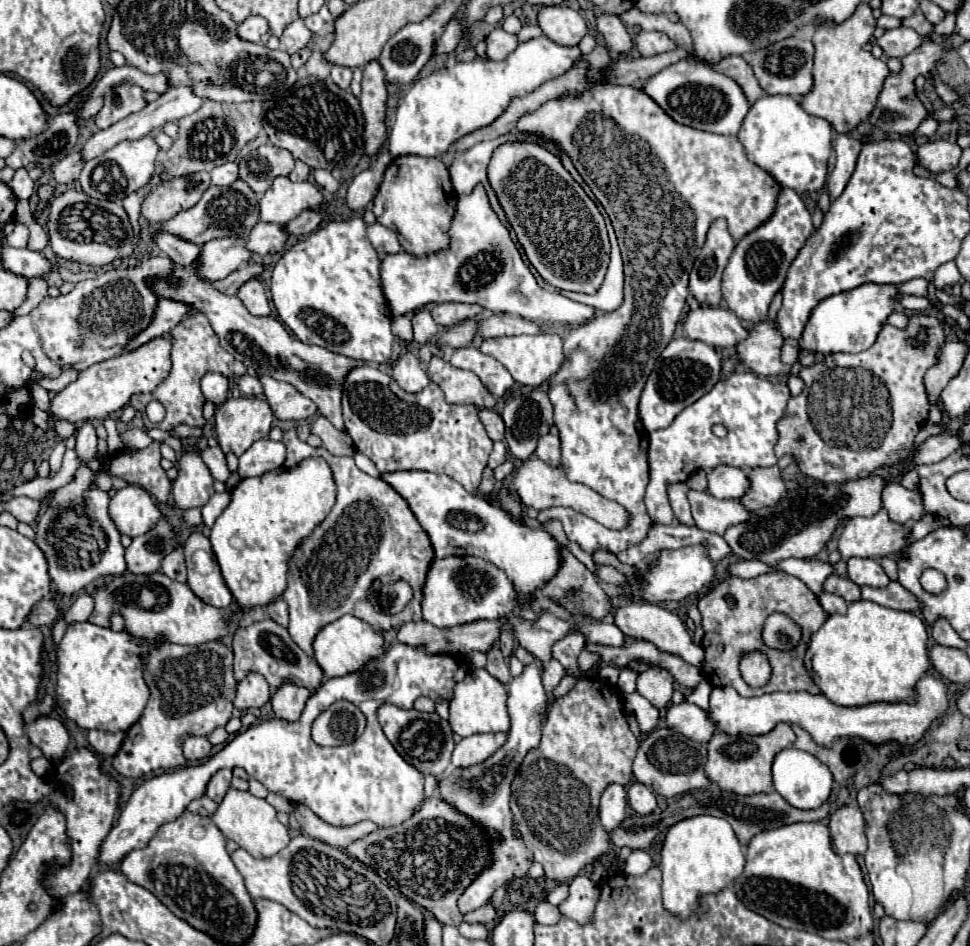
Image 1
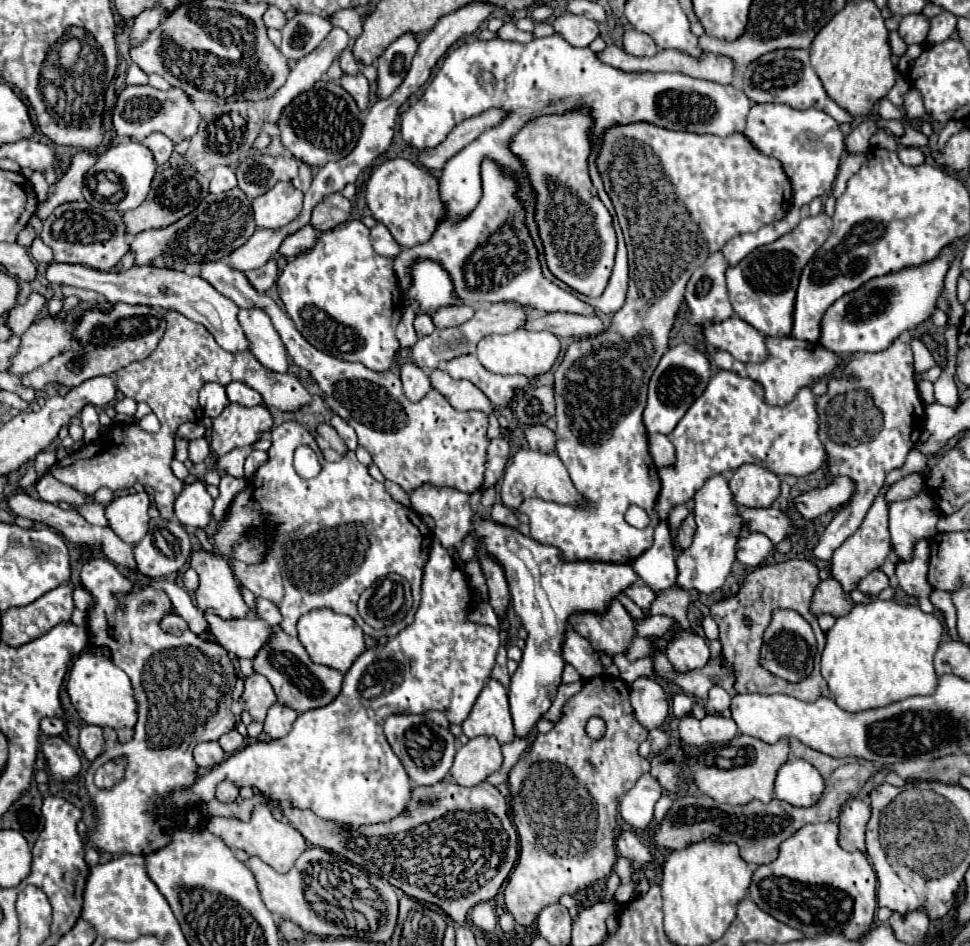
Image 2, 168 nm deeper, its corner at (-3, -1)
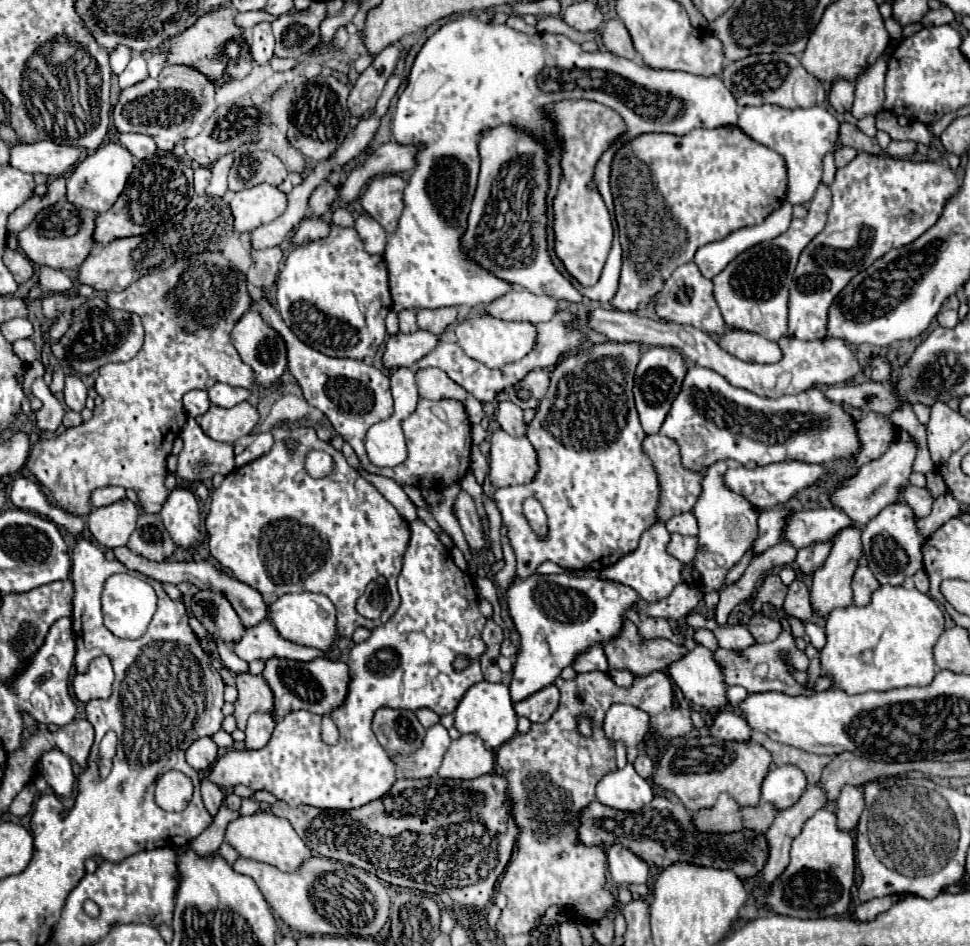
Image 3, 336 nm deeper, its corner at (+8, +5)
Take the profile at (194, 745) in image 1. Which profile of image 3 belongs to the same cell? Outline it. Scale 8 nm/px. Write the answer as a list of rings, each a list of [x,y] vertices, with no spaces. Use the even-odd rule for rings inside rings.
[[[210,737],[196,739],[186,751],[186,761],[196,771],[208,771],[216,759],[218,759],[218,747]]]

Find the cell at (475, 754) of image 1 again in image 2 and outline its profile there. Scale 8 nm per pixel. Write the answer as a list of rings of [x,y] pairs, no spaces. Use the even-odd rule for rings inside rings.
[[[475,737],[469,743],[465,743],[457,755],[455,763],[451,767],[451,777],[455,783],[473,787],[485,781],[485,777],[501,767],[503,755],[501,745],[493,737]]]

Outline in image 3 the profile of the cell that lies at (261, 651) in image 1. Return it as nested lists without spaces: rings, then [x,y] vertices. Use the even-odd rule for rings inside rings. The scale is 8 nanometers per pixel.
[[[268,659],[264,669],[264,679],[274,691],[276,697],[276,717],[282,719],[286,713],[292,711],[312,711],[318,715],[330,715],[338,705],[344,703],[350,683],[350,669],[344,661],[328,661],[328,659],[316,659],[310,663],[300,661],[288,661],[288,659]]]

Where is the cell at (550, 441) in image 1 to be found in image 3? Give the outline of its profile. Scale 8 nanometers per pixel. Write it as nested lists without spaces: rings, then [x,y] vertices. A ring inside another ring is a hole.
[[[500,401],[498,409],[496,409],[496,421],[498,425],[516,437],[522,437],[526,433],[526,423],[522,419],[522,409],[518,405],[514,405],[512,401]]]

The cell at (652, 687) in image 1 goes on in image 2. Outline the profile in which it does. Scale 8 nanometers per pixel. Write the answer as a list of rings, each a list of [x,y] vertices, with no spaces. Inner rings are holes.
[[[639,677],[631,685],[631,705],[635,719],[645,729],[655,729],[669,717],[669,697],[665,689],[649,677]]]

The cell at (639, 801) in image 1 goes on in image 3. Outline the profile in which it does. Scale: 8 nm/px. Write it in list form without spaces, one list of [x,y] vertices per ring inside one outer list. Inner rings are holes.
[[[626,765],[624,769],[602,777],[596,785],[596,799],[620,811],[638,811],[654,799],[654,789],[632,765]]]

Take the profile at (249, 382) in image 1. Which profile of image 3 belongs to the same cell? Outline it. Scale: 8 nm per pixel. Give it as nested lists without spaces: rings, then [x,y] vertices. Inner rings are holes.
[[[216,383],[214,387],[208,389],[208,397],[210,397],[212,405],[228,409],[238,403],[244,403],[250,397],[250,391],[242,389],[242,387],[230,387],[226,383]]]

